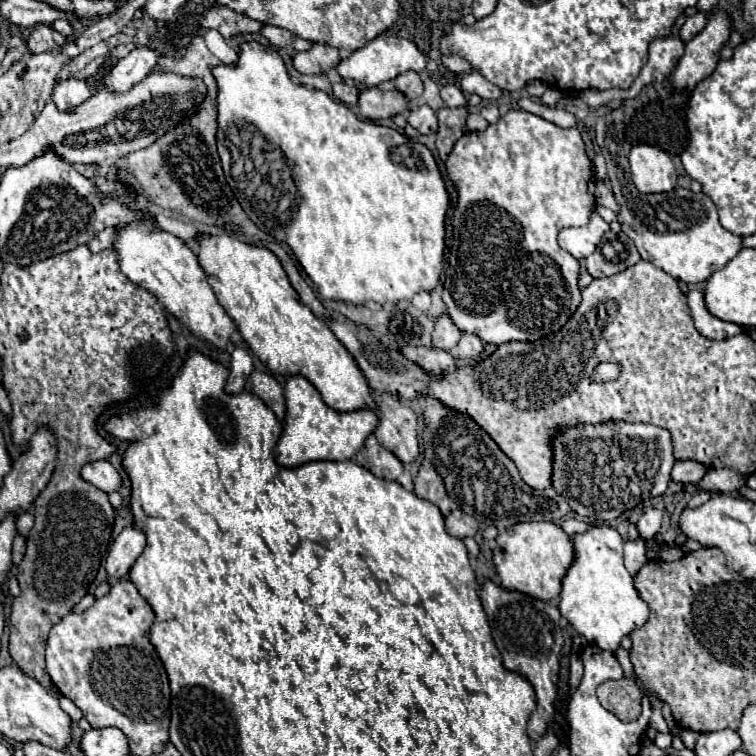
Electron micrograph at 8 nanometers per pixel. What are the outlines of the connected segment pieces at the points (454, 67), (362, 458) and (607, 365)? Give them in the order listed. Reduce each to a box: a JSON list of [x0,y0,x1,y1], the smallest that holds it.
[[441,54,473,74],[357,434,403,480],[591,362,621,382]]

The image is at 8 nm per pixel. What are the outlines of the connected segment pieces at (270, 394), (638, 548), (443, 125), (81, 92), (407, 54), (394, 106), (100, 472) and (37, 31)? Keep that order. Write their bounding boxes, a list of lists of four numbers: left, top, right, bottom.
[[245,370,285,422],[625,536,647,576],[437,104,469,160],[53,78,91,110],[335,36,437,86],[359,88,407,120],[81,460,123,492],[27,24,67,54]]

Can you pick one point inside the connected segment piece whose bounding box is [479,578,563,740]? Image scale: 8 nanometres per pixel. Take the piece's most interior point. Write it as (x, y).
(526, 630)

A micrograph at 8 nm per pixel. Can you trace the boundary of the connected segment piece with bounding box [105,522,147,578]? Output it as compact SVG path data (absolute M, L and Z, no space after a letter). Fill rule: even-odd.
M135 522L123 528L123 532L113 542L105 564L111 578L123 578L131 570L131 566L145 548L145 538L145 532L141 532Z

